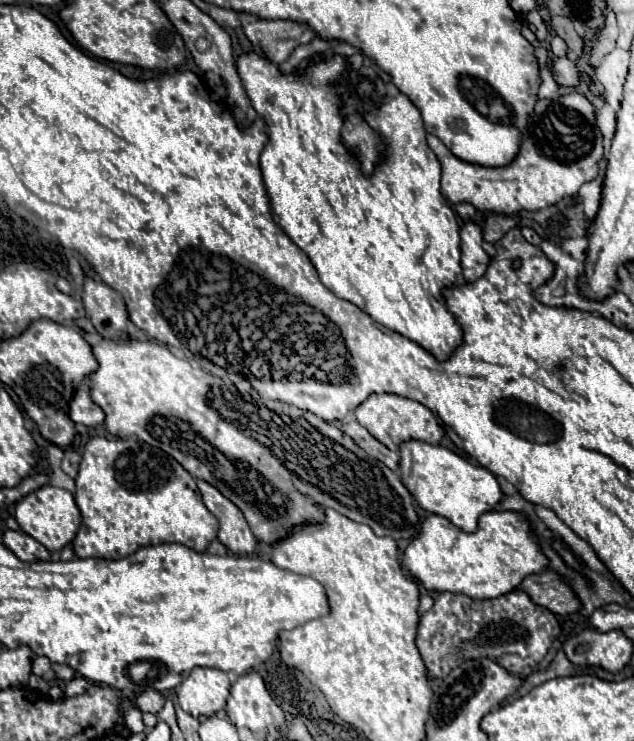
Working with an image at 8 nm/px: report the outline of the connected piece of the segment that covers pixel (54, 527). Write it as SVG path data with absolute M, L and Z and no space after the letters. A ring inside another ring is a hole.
M44 485L36 489L34 493L28 493L24 499L20 499L14 515L24 533L28 533L32 539L42 543L50 553L54 553L54 551L60 551L64 545L68 545L74 539L80 527L80 513L76 509L78 507L74 503L74 495L68 489Z

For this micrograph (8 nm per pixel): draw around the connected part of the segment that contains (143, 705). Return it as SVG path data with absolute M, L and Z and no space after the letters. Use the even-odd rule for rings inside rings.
M144 691L136 699L136 705L138 705L140 711L158 713L162 709L162 705L164 705L164 695L162 693L156 693L156 691Z

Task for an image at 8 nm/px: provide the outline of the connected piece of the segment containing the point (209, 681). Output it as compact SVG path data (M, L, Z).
M194 667L178 685L176 695L180 707L190 715L214 715L226 707L230 681L224 671L210 667Z

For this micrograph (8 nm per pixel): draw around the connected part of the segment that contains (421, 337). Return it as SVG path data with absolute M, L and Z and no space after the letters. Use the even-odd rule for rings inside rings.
M258 49L242 53L236 61L246 95L268 129L268 145L260 155L260 167L274 221L310 257L322 283L334 295L354 303L376 323L408 337L436 359L444 361L462 341L460 325L456 325L456 319L446 311L446 305L440 299L440 291L454 285L462 273L460 227L456 213L440 193L440 163L426 143L420 111L402 93L398 97L386 95L378 105L374 105L372 97L360 97L352 79L344 77L350 71L350 63L340 53L334 53L330 59L324 59L318 53L310 57L310 61L312 63L304 71L288 75ZM344 93L360 97L362 119L374 129L384 145L380 161L370 175L362 173L358 157L342 141L342 127L346 121L342 115Z

